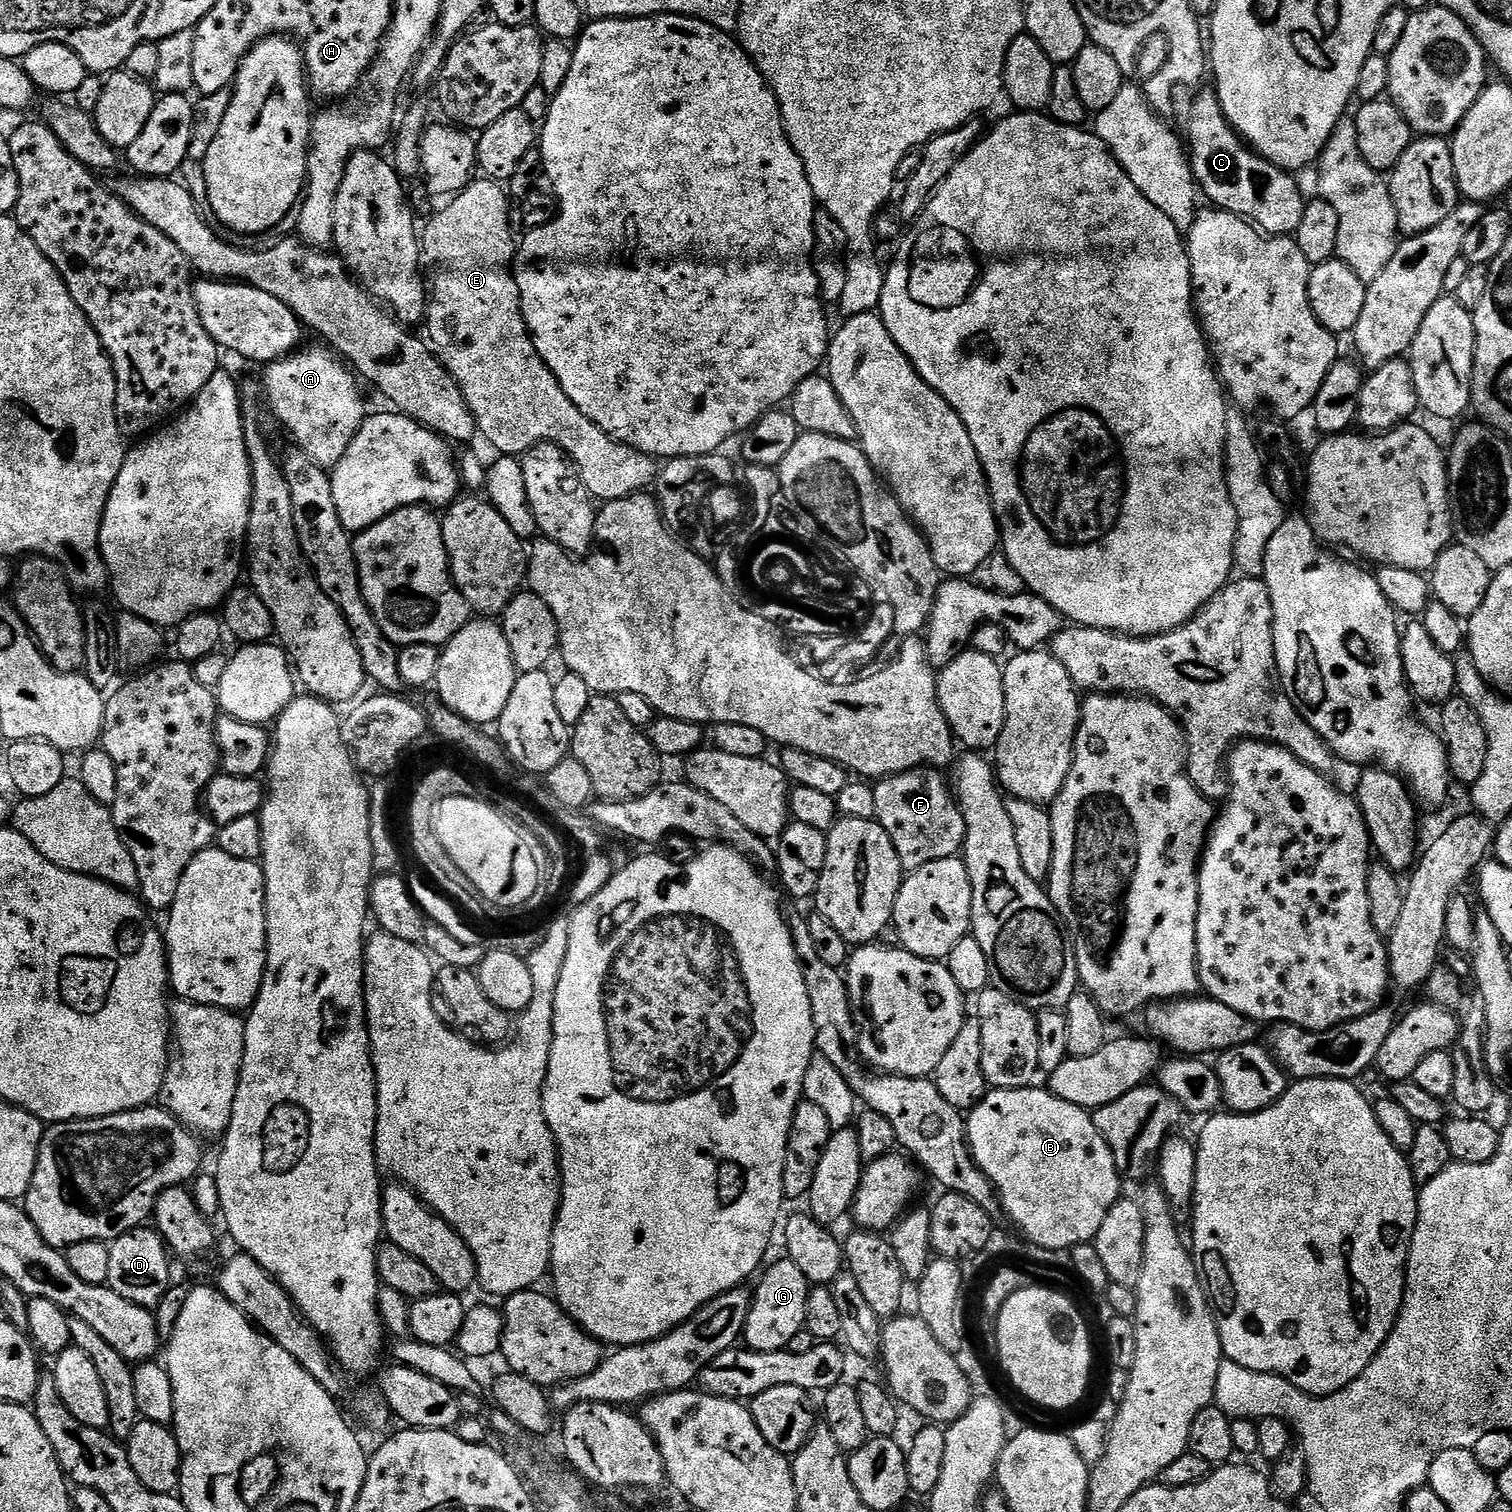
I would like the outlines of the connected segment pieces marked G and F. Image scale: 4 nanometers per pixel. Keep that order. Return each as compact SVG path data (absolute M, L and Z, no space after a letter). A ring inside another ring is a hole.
M787 1258L770 1264L759 1273L755 1281L757 1284L752 1292L752 1305L744 1322L742 1340L754 1352L783 1352L790 1338L804 1331L806 1298L810 1291L806 1274L802 1274L802 1270L798 1270L798 1266L794 1266L794 1262Z
M927 766L900 772L897 776L885 776L874 787L874 802L878 806L876 820L890 834L894 850L900 859L901 869L911 870L926 866L926 862L938 862L938 858L950 858L963 849L966 822L960 813L960 805L954 799L951 787L944 785L939 771Z

